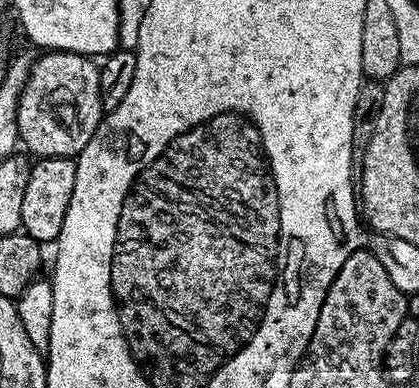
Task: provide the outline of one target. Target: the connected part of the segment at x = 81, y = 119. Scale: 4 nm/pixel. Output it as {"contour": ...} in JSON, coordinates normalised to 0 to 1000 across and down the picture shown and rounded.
{"contour":[[[112,131],[93,144],[103,147],[81,149],[74,191],[64,196],[64,211],[45,247],[41,338],[53,381],[64,381],[67,397],[86,394],[81,402],[93,410],[107,405],[186,407],[191,389],[212,369],[212,358],[222,358],[239,312],[251,299],[241,265],[236,168],[220,149],[196,147],[189,137]]]}

